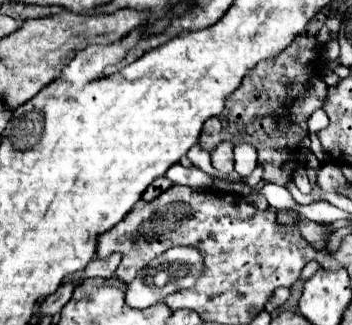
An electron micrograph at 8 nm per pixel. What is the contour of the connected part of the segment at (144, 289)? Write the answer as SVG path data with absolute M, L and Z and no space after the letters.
M136 277L132 283L128 283L128 291L126 291L126 303L134 309L146 309L154 303L158 303L164 295L176 291L176 285L168 283L162 289L156 289L154 285L148 285L144 281L144 277Z

